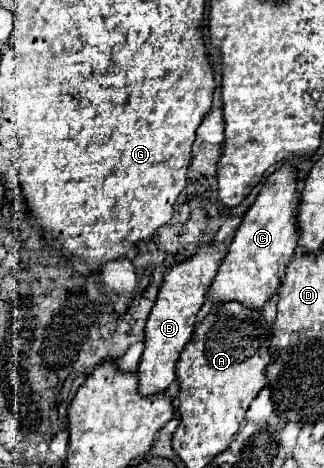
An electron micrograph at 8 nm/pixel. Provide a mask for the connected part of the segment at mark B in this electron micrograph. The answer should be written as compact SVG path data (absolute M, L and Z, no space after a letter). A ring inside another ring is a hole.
M226 244L200 246L200 250L186 262L172 266L160 286L158 298L150 310L146 328L144 328L144 352L138 364L138 392L142 396L154 396L164 392L174 382L174 368L180 358L180 352L188 344L194 332L194 320L204 304L204 294L212 284L212 278L218 272L218 266L226 254Z

